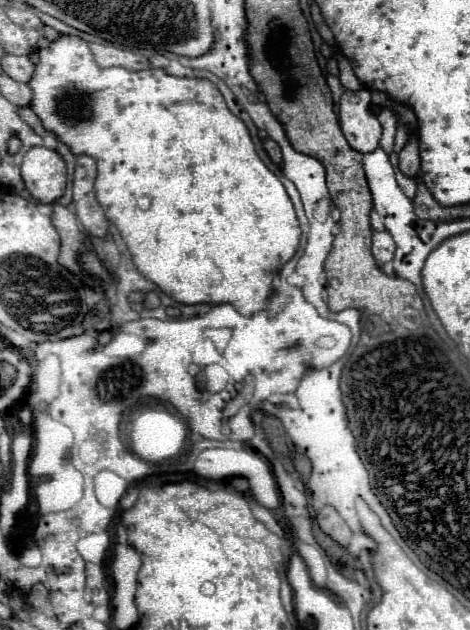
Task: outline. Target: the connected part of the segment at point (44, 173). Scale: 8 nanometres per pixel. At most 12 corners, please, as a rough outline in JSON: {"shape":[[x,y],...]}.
{"shape":[[46,146],[24,154],[22,180],[42,204],[66,188],[66,162]]}

